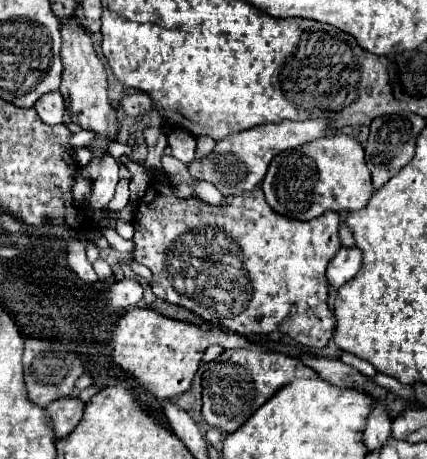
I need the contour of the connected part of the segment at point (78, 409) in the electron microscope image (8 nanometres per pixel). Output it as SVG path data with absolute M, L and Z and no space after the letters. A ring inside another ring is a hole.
M71 397L55 399L53 403L45 407L45 415L53 425L57 439L69 435L77 427L77 423L83 417L83 409L85 409L85 403L81 403L79 399L71 399Z

